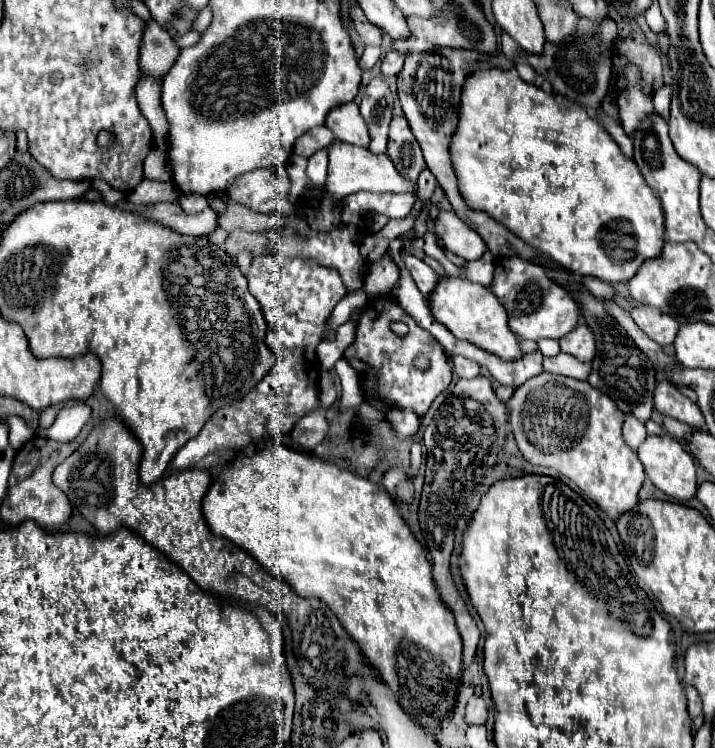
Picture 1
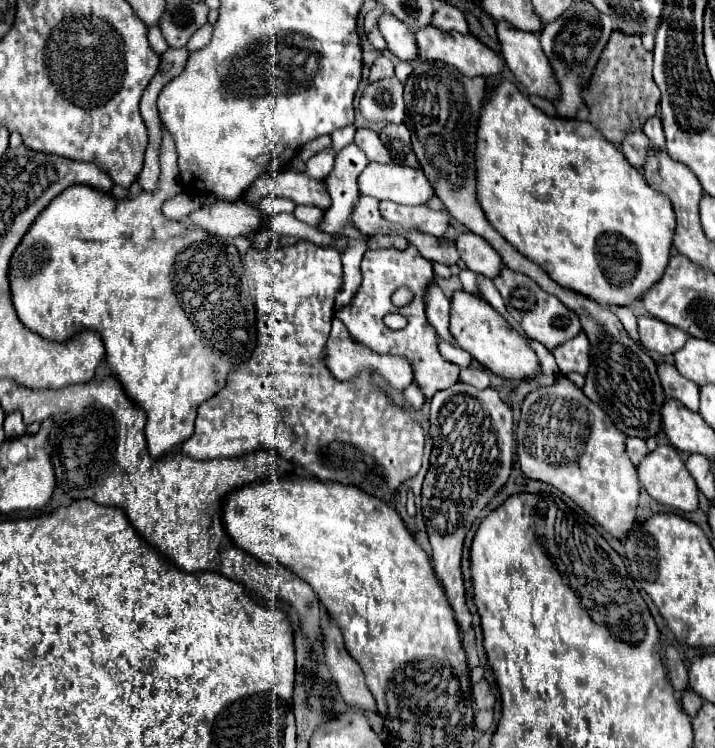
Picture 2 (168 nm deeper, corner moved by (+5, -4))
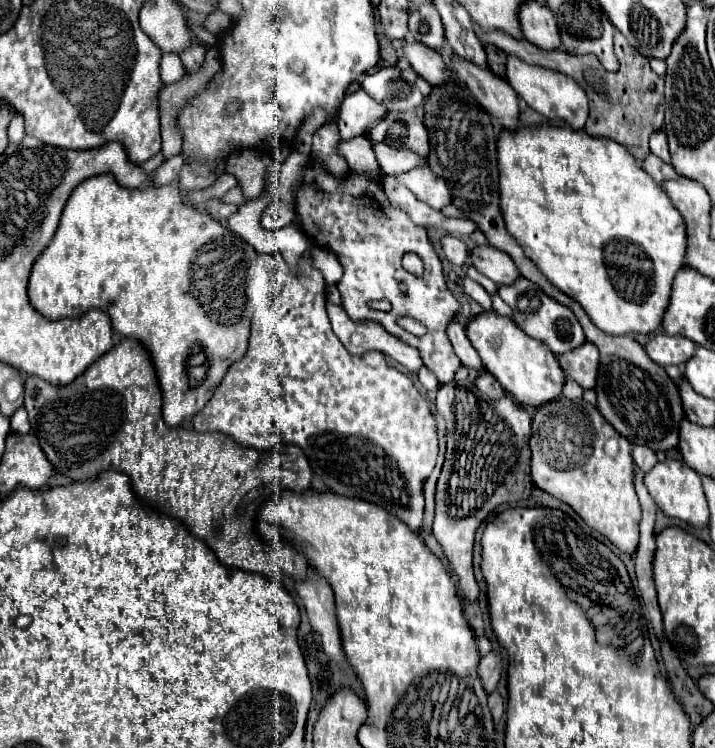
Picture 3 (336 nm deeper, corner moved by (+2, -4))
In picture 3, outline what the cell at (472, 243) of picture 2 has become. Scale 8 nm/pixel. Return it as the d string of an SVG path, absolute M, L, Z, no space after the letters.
M476 246L470 250L470 262L476 266L480 274L490 278L494 284L512 284L520 272L516 272L516 266L512 264L512 258L494 248L494 246Z

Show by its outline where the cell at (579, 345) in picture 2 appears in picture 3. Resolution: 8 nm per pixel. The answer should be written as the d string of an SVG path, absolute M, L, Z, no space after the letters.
M584 342L568 354L560 354L558 362L566 376L576 380L582 388L594 388L598 374L598 348L592 342Z

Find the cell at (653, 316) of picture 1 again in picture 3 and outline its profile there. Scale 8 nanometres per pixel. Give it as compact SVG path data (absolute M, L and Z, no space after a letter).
M658 330L648 336L644 350L660 366L668 366L668 364L678 366L692 356L692 352L696 350L696 344L692 344L692 340L684 336L668 336L666 332Z

